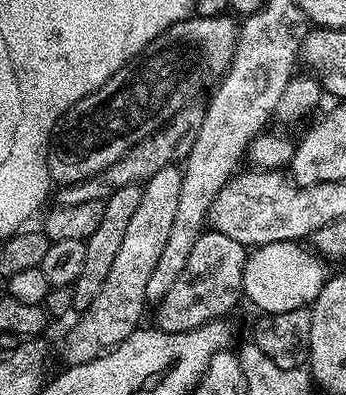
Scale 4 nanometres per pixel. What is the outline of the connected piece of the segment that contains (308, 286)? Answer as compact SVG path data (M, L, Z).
M298 241L293 243L269 243L263 247L253 248L247 254L242 293L247 300L250 298L259 307L259 312L271 315L272 313L288 313L292 309L306 307L308 301L314 300L318 296L318 291L326 284L328 278L327 260L313 250L307 249L305 251L302 247L305 246Z

